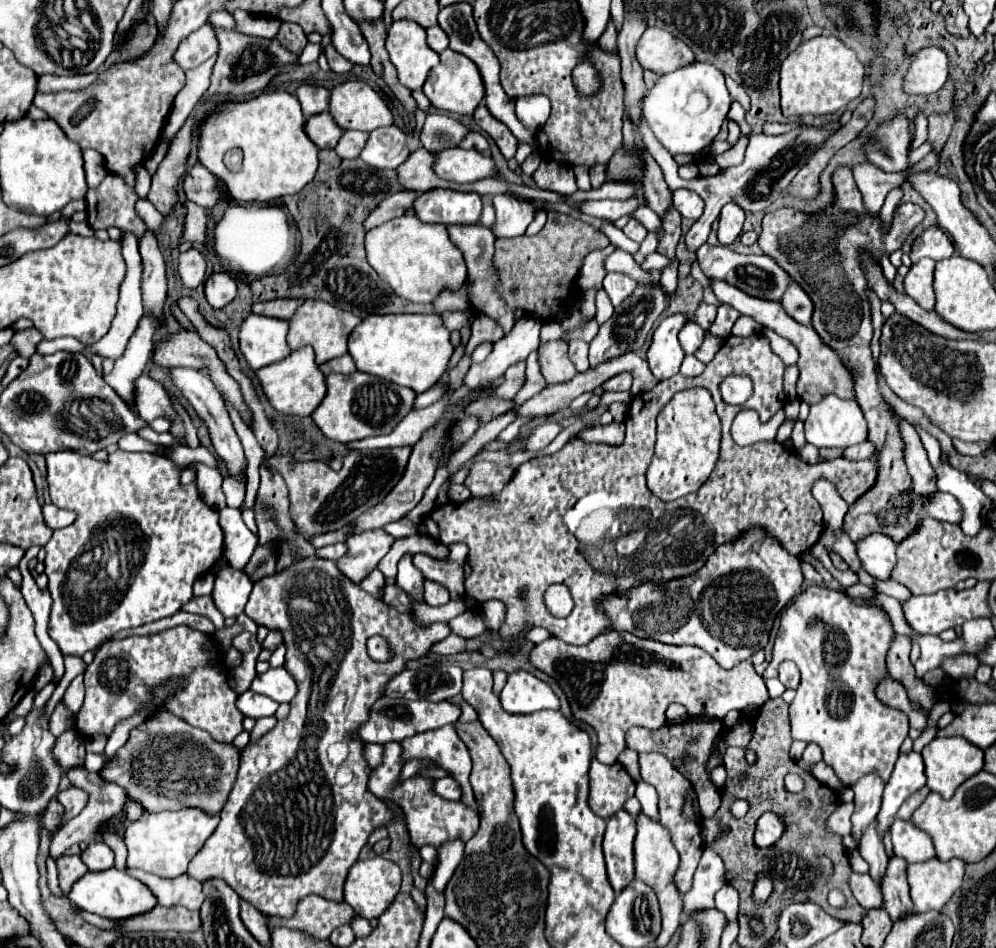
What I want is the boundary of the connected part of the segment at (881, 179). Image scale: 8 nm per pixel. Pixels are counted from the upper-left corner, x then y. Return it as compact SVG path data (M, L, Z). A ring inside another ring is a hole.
M858 163L858 167L854 169L854 177L864 195L864 205L870 213L876 215L882 209L888 191L904 183L902 175L904 173L884 173L872 163Z

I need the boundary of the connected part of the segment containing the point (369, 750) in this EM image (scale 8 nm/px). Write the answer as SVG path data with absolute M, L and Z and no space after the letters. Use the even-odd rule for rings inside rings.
M369 743L364 747L364 758L371 768L375 768L381 764L383 757L383 745Z

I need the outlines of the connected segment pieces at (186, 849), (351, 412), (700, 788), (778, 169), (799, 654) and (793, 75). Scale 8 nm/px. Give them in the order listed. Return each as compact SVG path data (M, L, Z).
M180 809L180 811L160 811L150 813L126 829L128 847L128 867L148 871L152 875L174 879L188 871L188 863L202 849L206 839L214 833L218 825L218 815L202 813L200 809Z
M360 371L348 377L328 375L326 385L328 385L328 393L312 413L312 419L328 439L338 443L350 443L370 435L390 433L412 411L416 399L416 393L412 389L394 385L390 381Z
M692 719L676 725L664 725L658 731L650 731L644 727L632 727L626 735L626 743L630 749L642 753L642 751L658 751L670 759L670 763L686 777L692 781L694 791L698 795L698 805L700 805L700 815L704 819L710 819L718 809L720 809L720 791L710 783L708 773L706 773L706 763L712 753L712 743L716 735L720 733L720 721L714 719Z
M643 114L640 117L639 135L642 137L644 143L648 145L649 152L654 155L656 163L662 167L664 171L664 177L666 177L666 183L670 185L670 189L680 189L680 187L686 187L686 189L692 189L696 191L706 207L704 207L704 213L702 217L690 227L690 233L686 235L686 245L688 249L696 251L700 245L706 243L708 235L710 235L710 229L712 229L712 221L718 217L720 209L730 203L730 201L740 201L740 207L744 211L764 211L766 207L770 207L776 199L780 199L784 195L784 189L790 185L792 177L796 177L796 173L800 171L800 165L804 165L804 161L808 161L808 157L812 157L812 153L818 149L818 145L824 145L826 139L836 133L838 129L842 129L842 123L840 121L830 121L822 127L800 127L800 129L794 129L790 133L784 133L784 135L752 135L750 137L750 143L748 143L748 149L746 149L746 157L744 157L744 163L738 165L738 167L728 167L724 169L724 173L720 175L714 175L714 177L698 177L694 181L684 181L680 179L678 175L678 165L672 163L672 155L668 155L668 151L662 147L662 144L658 141L652 131L649 129Z
M810 585L780 615L780 631L772 647L772 661L768 669L778 669L778 665L786 659L800 667L800 685L794 701L790 703L792 737L806 743L818 743L824 753L824 763L830 765L848 787L872 771L888 781L900 745L908 737L908 717L898 709L882 705L874 697L874 689L886 673L886 653L892 637L894 629L886 613L876 607L856 605L844 591L826 585Z
M814 37L798 45L794 53L790 53L780 71L780 93L782 93L782 113L786 117L804 117L804 115L832 115L838 109L850 105L856 97L860 97L864 87L864 65L856 57L856 51L846 47L836 37Z

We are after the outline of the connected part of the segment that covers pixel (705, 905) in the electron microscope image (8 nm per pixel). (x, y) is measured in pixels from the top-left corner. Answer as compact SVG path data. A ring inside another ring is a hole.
M706 847L694 875L694 885L684 895L684 919L692 917L692 913L700 913L700 909L712 909L714 893L724 883L724 863L714 849Z

